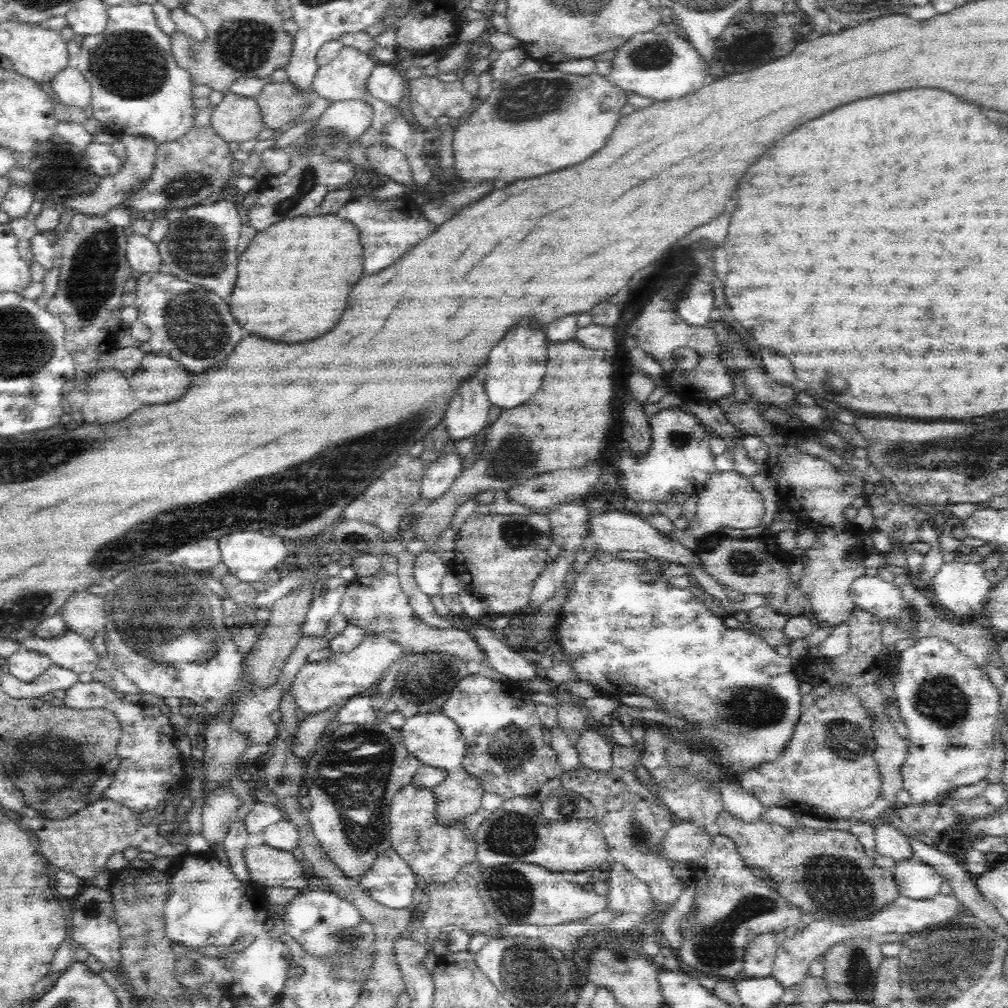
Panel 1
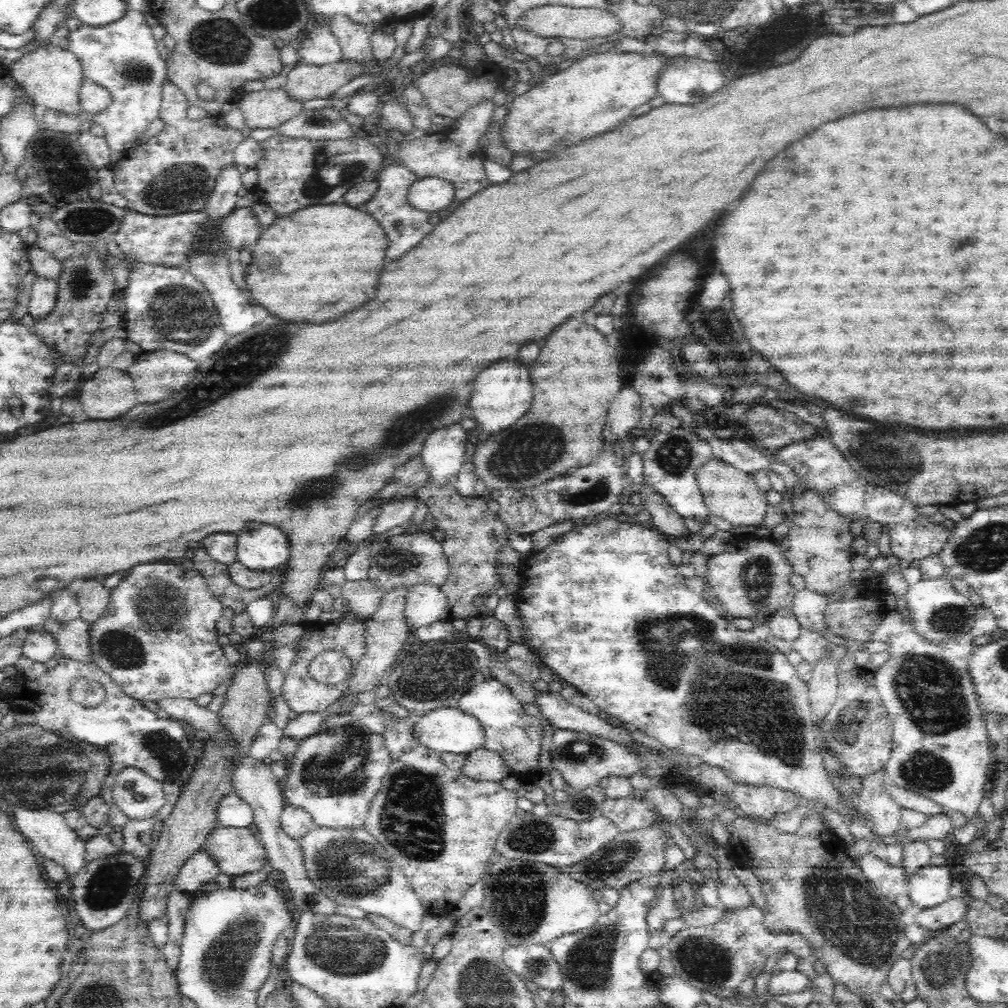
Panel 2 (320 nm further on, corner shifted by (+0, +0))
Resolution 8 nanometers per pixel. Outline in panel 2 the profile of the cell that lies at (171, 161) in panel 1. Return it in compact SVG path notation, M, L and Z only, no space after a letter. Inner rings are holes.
M166 81L161 90L161 104L158 112L158 118L164 123L162 130L155 137L150 137L150 140L145 142L144 146L138 146L138 148L126 152L115 165L111 166L111 171L115 178L115 190L127 201L128 209L149 216L169 216L181 214L182 212L205 210L210 193L215 188L215 180L218 178L221 168L233 163L234 150L244 138L242 131L226 125L220 115L208 115L200 120L190 119L187 115L189 105L187 96L175 84Z

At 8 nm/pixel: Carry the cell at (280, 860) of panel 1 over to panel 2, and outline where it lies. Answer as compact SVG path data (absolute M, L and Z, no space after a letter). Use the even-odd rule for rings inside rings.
M214 827L201 850L214 859L220 874L231 877L260 871L267 856L261 841L247 827Z

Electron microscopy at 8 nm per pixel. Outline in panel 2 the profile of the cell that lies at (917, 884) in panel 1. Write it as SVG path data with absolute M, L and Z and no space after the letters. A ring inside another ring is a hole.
M930 864L910 875L906 893L918 908L934 908L951 897L952 881L952 873L947 866Z

